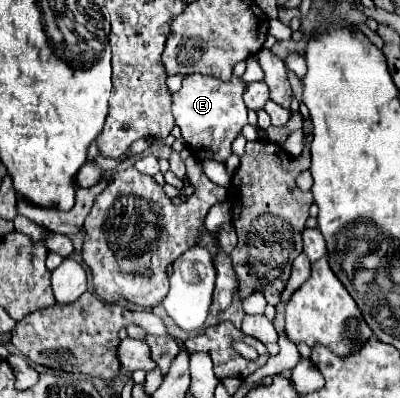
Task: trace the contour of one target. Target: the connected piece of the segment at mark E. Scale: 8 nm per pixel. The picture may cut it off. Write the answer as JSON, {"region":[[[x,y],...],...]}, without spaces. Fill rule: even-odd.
{"region":[[[246,61],[240,63],[240,71],[236,69],[230,81],[220,81],[210,75],[188,75],[182,81],[180,91],[172,95],[172,113],[174,121],[182,131],[182,139],[186,141],[190,153],[202,163],[202,161],[218,161],[226,163],[226,159],[232,153],[232,141],[238,137],[246,121],[246,103],[242,101],[244,83],[240,83],[240,77],[246,71]]]}

